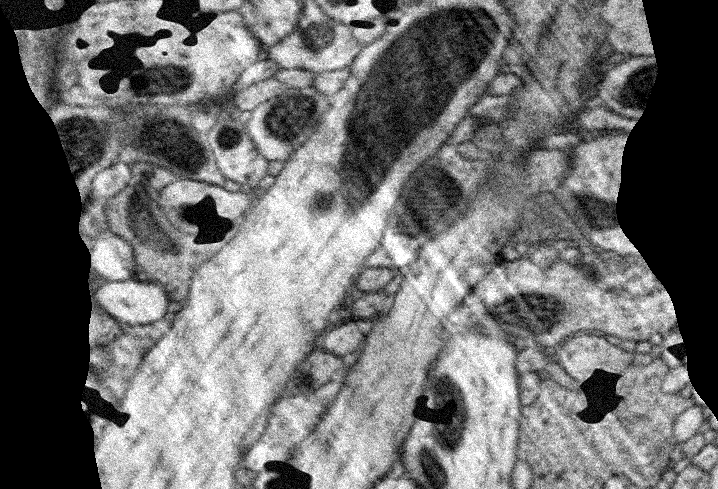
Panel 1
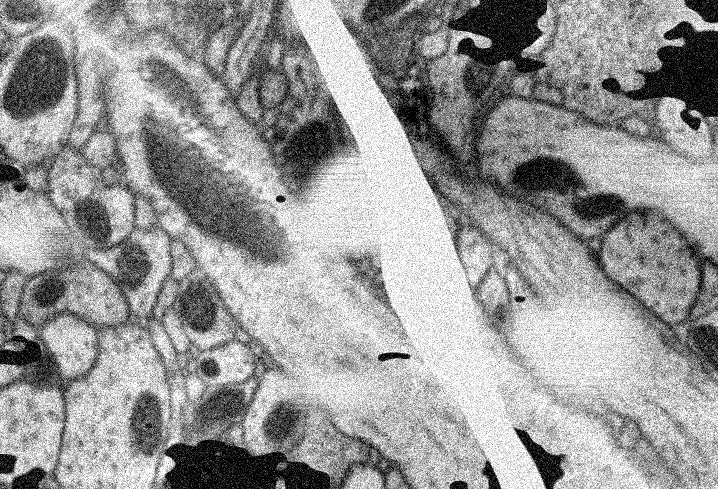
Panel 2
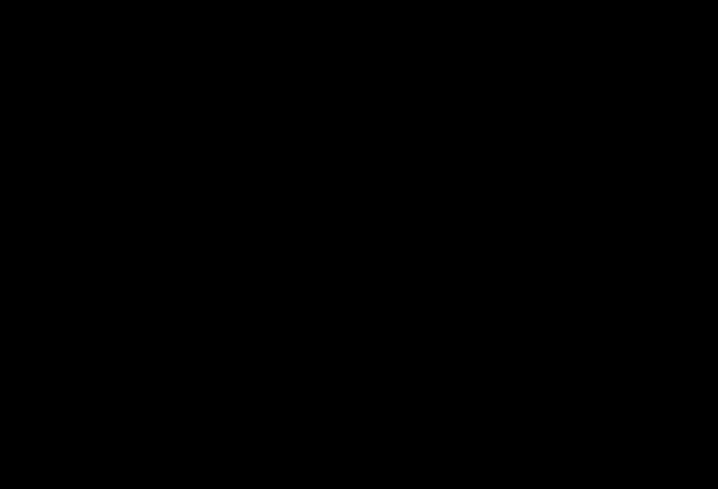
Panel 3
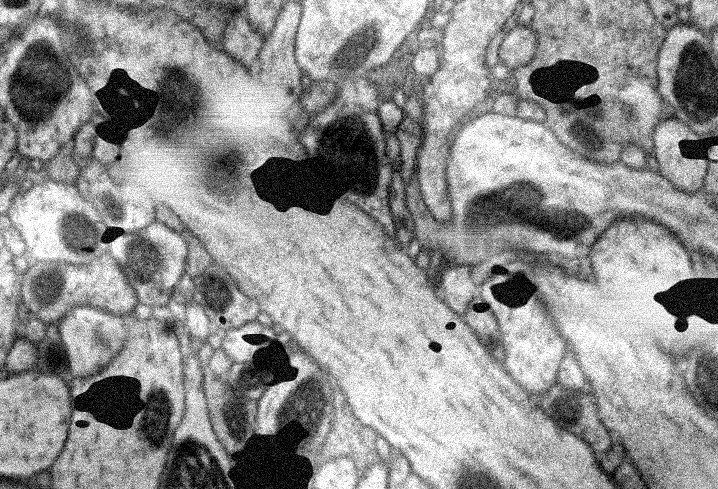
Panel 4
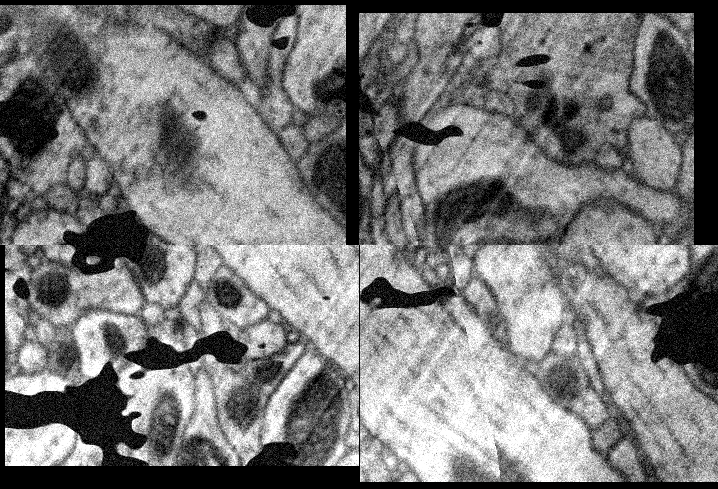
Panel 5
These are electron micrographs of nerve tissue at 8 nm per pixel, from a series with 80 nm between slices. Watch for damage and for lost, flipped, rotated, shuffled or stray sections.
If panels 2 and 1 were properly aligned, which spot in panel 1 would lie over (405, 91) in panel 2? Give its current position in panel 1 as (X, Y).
(497, 245)

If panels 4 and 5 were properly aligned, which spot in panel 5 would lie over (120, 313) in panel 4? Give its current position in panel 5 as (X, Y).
(129, 310)

